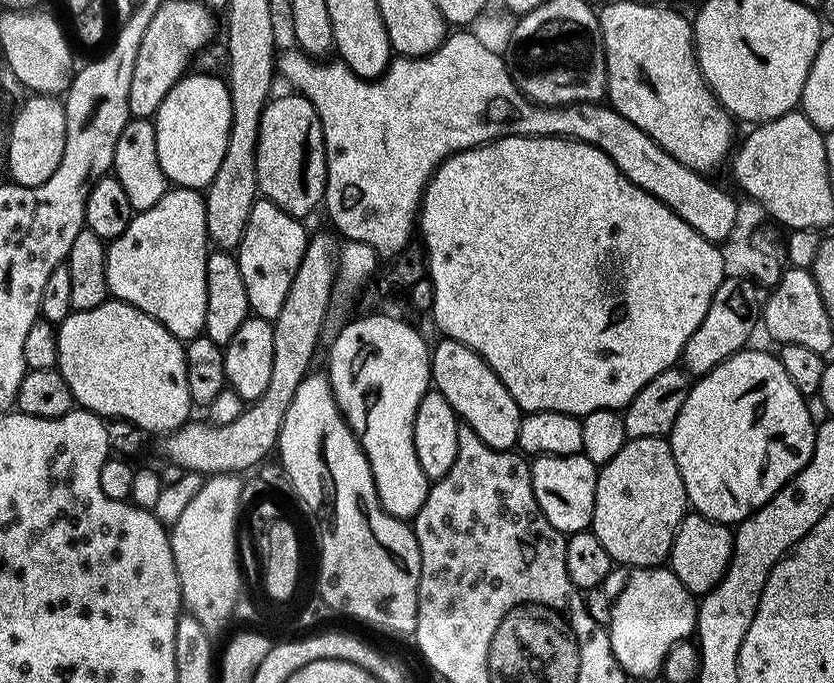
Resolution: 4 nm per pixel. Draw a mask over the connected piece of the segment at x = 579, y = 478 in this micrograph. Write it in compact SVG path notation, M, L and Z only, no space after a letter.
M581 454L578 456L537 456L531 461L530 467L534 498L538 502L542 514L546 514L546 522L550 522L550 526L554 526L558 531L565 534L585 531L591 525L594 514L598 466L594 462L590 462L590 458Z

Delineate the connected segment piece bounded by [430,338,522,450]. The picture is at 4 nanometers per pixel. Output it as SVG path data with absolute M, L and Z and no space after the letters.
M440 338L437 344L431 345L432 383L431 387L450 402L457 417L478 434L486 446L501 450L512 450L520 439L520 422L522 409L518 402L506 390L506 386L494 374L494 370L470 346L457 340Z

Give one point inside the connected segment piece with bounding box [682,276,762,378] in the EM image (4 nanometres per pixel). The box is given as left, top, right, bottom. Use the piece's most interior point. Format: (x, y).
(736, 308)

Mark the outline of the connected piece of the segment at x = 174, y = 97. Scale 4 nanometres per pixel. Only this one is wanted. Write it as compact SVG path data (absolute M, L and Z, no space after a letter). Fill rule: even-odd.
M216 74L185 75L166 94L154 114L158 162L173 185L207 189L222 166L232 121L232 103L227 83Z

